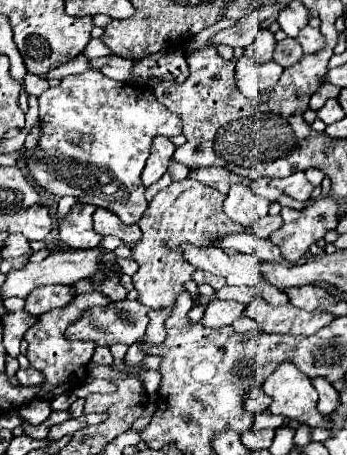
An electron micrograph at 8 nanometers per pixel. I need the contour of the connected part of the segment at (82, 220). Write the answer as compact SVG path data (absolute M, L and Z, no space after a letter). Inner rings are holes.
M75 203L71 207L63 225L59 227L59 237L67 247L71 247L71 249L99 247L103 235L99 235L93 229L91 215L95 209L97 209L95 205L83 205L83 203Z

